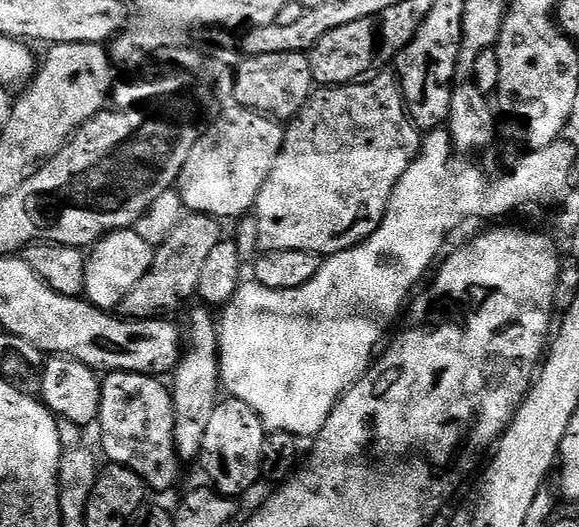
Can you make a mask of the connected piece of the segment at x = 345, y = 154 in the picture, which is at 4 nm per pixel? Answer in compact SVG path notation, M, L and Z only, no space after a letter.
M394 74L382 75L375 77L380 79L316 90L299 114L286 124L283 148L265 185L261 185L253 208L263 251L336 255L364 243L381 225L393 189L421 150L421 132L407 113L398 78Z

